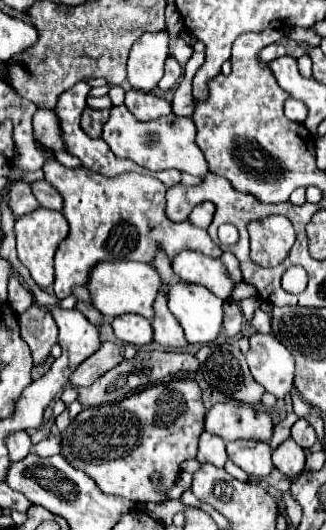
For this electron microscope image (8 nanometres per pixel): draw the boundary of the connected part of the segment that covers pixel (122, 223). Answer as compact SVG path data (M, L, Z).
M57 160L43 166L45 180L63 196L63 216L69 222L69 236L59 244L54 256L53 290L61 300L72 294L74 286L83 286L89 268L101 260L137 260L151 262L157 248L163 248L173 260L175 252L191 248L211 258L221 256L221 248L209 238L207 230L185 222L171 222L165 216L165 186L153 176L123 174L115 178L99 176L87 168L65 168Z

